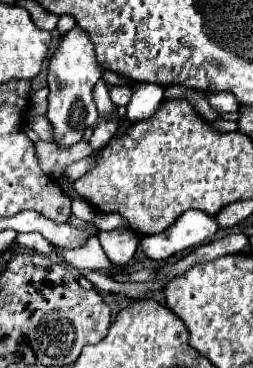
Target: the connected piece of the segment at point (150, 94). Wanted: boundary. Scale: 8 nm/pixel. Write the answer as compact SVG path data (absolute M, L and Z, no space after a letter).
M109 70L103 72L103 80L112 86L129 86L131 88L133 94L127 104L127 118L131 122L143 120L145 116L149 118L159 108L157 104L163 102L165 86L161 86L161 84L137 84L135 80L115 76L115 72L109 72Z

